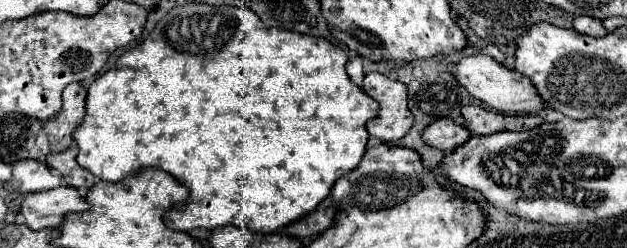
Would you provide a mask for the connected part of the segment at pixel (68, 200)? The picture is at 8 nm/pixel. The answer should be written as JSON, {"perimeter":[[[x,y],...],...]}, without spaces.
{"perimeter":[[[68,185],[50,189],[50,191],[38,191],[28,193],[22,203],[18,215],[30,229],[44,229],[44,227],[58,227],[66,213],[70,211],[86,211],[90,205],[86,199]]]}

